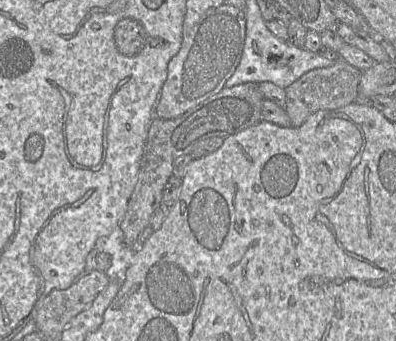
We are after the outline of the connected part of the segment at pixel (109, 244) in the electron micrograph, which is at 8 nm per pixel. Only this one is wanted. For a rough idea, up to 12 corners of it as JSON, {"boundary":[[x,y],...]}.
{"boundary":[[99,237],[94,249],[111,256],[112,264],[105,271],[109,280],[123,282],[134,254],[144,243],[133,247],[119,239]]}

